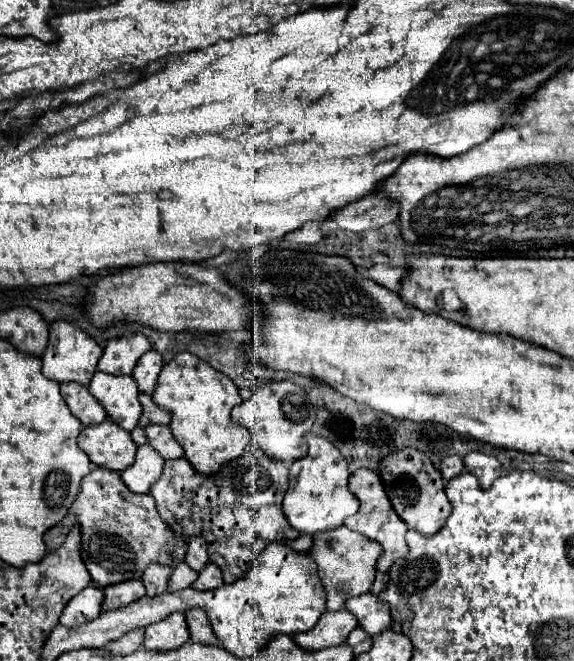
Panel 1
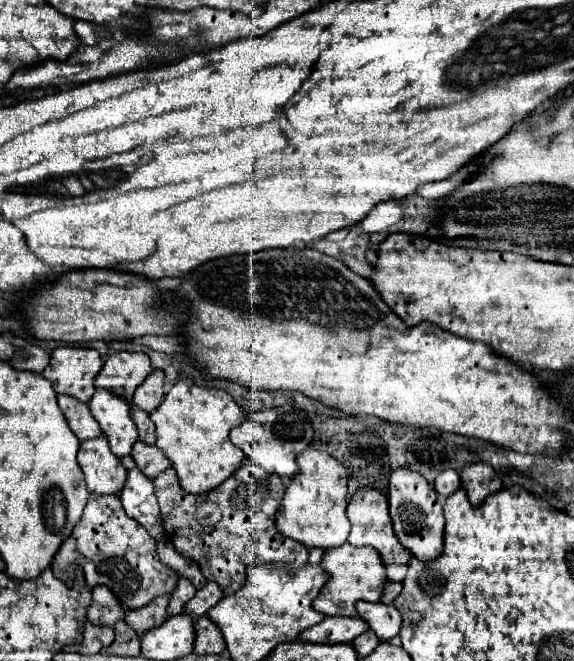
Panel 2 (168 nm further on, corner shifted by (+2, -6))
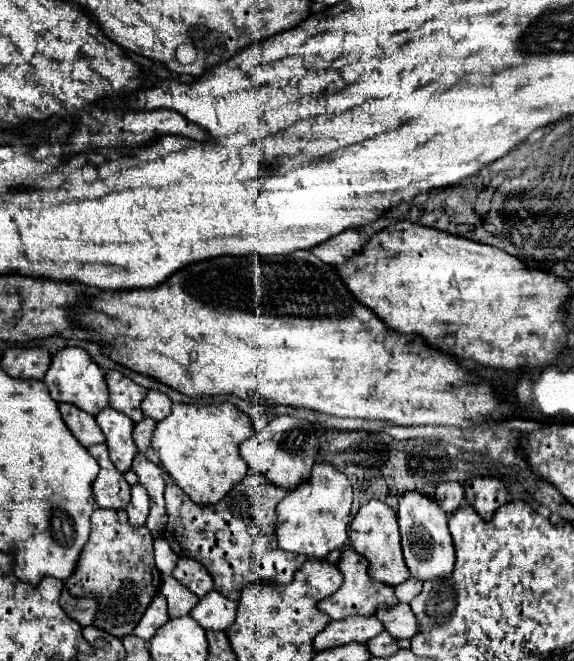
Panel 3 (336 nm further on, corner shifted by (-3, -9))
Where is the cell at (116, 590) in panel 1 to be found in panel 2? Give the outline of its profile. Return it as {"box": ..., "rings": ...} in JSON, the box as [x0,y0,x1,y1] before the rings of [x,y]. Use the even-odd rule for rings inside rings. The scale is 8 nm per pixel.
{"box":[87,587,125,627],"rings":[[[93,587],[91,595],[93,595],[93,601],[91,601],[91,607],[87,611],[87,619],[89,621],[93,621],[95,625],[109,625],[109,627],[113,627],[119,619],[123,619],[125,613],[123,613],[119,601],[113,599],[109,589]]]}

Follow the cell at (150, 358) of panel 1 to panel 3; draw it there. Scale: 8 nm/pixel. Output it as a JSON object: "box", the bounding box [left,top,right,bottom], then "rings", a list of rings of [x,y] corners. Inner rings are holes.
{"box":[142,390,172,422],"rings":[[[150,390],[148,396],[142,400],[142,412],[156,422],[164,420],[170,414],[170,406],[172,406],[172,400],[160,390]]]}

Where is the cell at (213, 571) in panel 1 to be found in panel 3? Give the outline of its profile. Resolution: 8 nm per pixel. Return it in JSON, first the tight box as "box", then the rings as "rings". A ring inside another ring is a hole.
{"box":[190,590,236,630],"rings":[[[212,590],[190,612],[190,616],[204,630],[228,630],[236,618],[236,602],[224,598],[220,592]]]}

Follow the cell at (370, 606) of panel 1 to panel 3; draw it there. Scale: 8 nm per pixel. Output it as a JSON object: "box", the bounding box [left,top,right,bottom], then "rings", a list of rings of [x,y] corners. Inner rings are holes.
{"box":[376,604,418,640],"rings":[[[396,604],[396,606],[382,606],[376,612],[376,618],[384,624],[386,632],[394,636],[396,640],[400,638],[410,638],[418,632],[418,622],[410,610],[408,604]]]}

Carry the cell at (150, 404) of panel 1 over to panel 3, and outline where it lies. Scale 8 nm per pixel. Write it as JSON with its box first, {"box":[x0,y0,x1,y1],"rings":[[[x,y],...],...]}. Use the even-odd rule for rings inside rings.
{"box":[132,416,158,464],"rings":[[[144,416],[144,418],[134,426],[132,436],[134,436],[134,442],[136,442],[140,454],[144,454],[150,462],[156,464],[156,462],[158,462],[158,456],[156,456],[152,444],[150,444],[150,436],[152,436],[154,428],[156,428],[156,420],[150,420],[148,416]]]}

